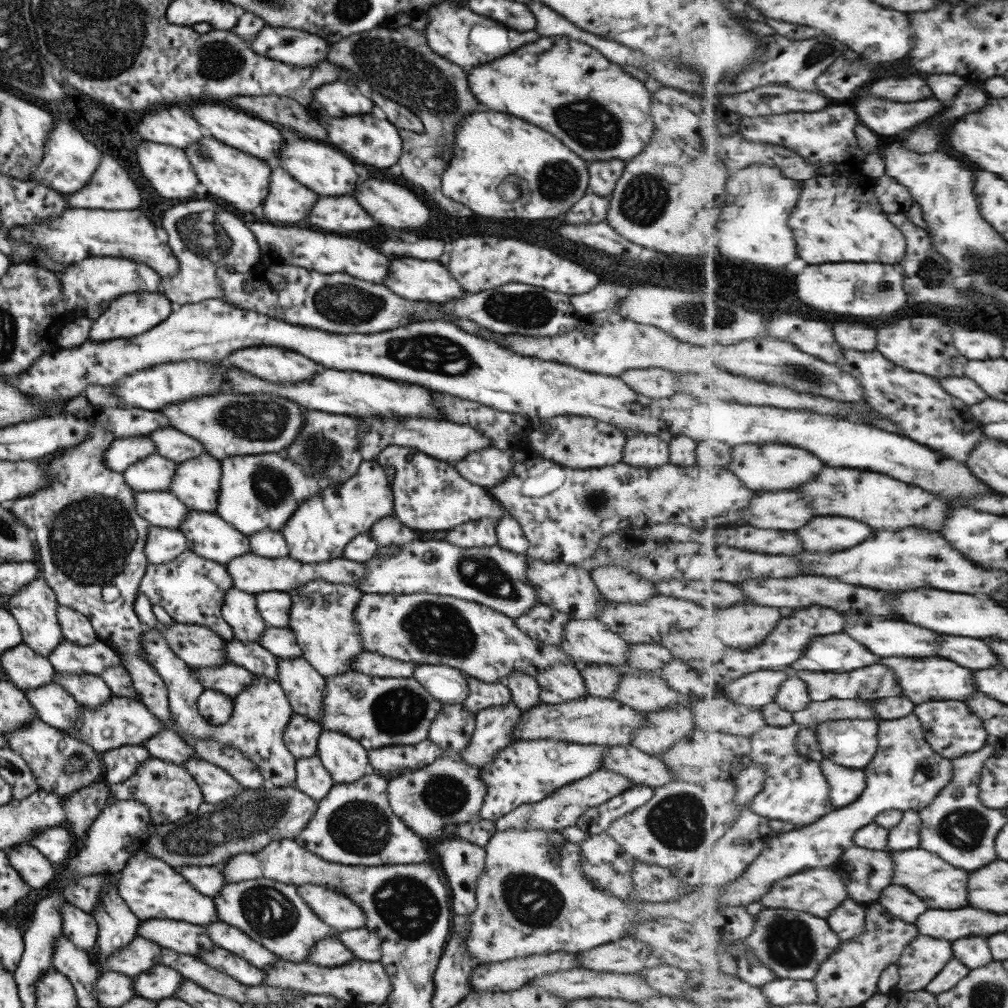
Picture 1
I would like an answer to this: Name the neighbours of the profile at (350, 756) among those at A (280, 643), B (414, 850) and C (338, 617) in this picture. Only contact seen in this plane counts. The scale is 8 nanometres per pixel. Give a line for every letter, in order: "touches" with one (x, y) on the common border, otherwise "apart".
A: apart
B: touches (353, 781)
C: apart

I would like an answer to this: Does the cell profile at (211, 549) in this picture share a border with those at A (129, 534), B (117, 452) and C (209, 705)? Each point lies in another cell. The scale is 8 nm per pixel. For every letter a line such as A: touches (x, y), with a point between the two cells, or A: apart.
A: apart
B: apart
C: apart

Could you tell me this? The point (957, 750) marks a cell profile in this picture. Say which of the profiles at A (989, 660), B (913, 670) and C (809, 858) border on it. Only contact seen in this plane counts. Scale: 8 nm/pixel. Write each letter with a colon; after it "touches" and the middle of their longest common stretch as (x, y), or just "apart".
A: apart
B: touches (940, 698)
C: touches (928, 740)

